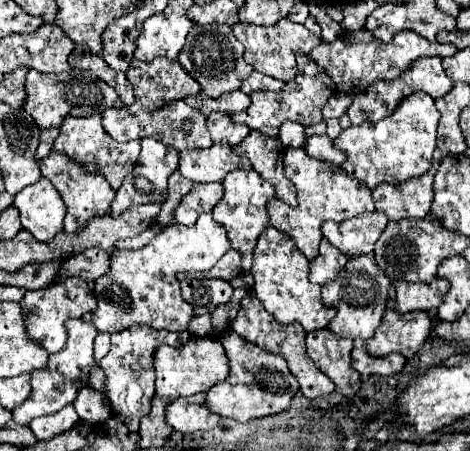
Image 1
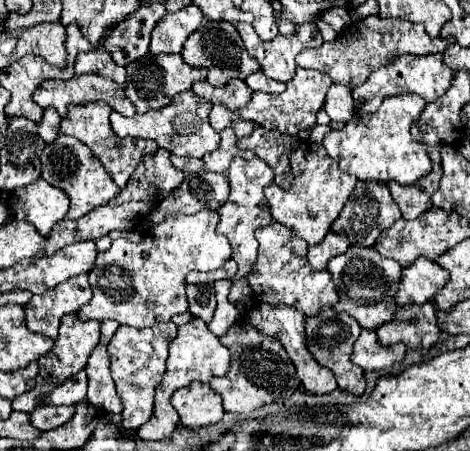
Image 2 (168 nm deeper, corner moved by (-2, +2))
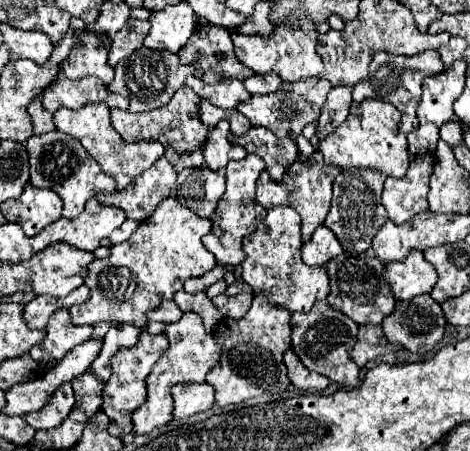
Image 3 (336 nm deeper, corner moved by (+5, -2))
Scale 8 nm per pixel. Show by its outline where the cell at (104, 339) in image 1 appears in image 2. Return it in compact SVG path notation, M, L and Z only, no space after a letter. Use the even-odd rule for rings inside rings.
M117 321L101 323L101 341L93 349L93 353L85 365L85 373L89 379L87 399L91 401L91 405L95 405L107 413L121 413L121 409L123 409L119 395L115 393L113 379L109 377L109 355L107 355L107 345L109 345L113 333L117 331L117 327L119 327Z

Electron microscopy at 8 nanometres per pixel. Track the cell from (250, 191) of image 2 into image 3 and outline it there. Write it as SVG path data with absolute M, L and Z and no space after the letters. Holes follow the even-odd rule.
M248 155L242 161L230 161L226 165L226 193L222 195L216 211L210 217L210 221L212 221L210 233L204 235L204 239L202 239L202 243L214 253L214 257L220 265L236 267L244 261L242 239L246 235L250 235L252 231L256 231L258 223L266 215L266 209L256 201L256 195L254 195L254 185L256 185L256 179L262 169L264 169L264 161L256 155Z

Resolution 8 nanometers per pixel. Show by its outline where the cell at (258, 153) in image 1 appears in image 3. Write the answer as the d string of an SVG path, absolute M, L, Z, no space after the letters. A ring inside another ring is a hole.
M250 127L248 133L240 137L232 135L232 143L244 147L248 153L262 157L266 163L266 171L274 181L282 181L284 171L298 157L298 145L292 137L280 139L268 129L260 129L260 127Z

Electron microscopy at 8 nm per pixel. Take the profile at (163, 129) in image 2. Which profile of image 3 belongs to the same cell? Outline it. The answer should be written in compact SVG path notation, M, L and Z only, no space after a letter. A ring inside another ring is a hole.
M182 85L168 105L148 111L148 113L130 113L122 109L112 109L112 125L120 133L120 137L128 143L136 141L160 141L164 147L170 147L178 153L192 153L208 141L208 127L198 117L198 103L200 97Z

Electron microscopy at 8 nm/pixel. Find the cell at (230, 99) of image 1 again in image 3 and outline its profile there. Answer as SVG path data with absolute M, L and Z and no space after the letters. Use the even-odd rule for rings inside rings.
M188 77L186 83L204 99L208 99L212 105L222 107L222 109L234 109L238 103L250 101L250 93L244 89L244 83L238 79L224 79L218 83L204 83L198 77Z

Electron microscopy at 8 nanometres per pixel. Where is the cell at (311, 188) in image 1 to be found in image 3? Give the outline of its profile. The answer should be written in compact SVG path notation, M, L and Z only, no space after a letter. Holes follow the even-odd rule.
M310 155L310 157L300 157L284 175L284 179L280 183L274 183L270 179L270 175L266 171L260 173L258 181L256 181L256 200L262 207L270 209L276 205L290 205L292 209L296 209L302 217L300 229L302 229L302 241L308 241L312 237L312 233L316 231L316 227L320 227L330 211L330 199L332 199L332 181L336 177L336 171L330 169L332 165L328 165L324 161L322 155Z

